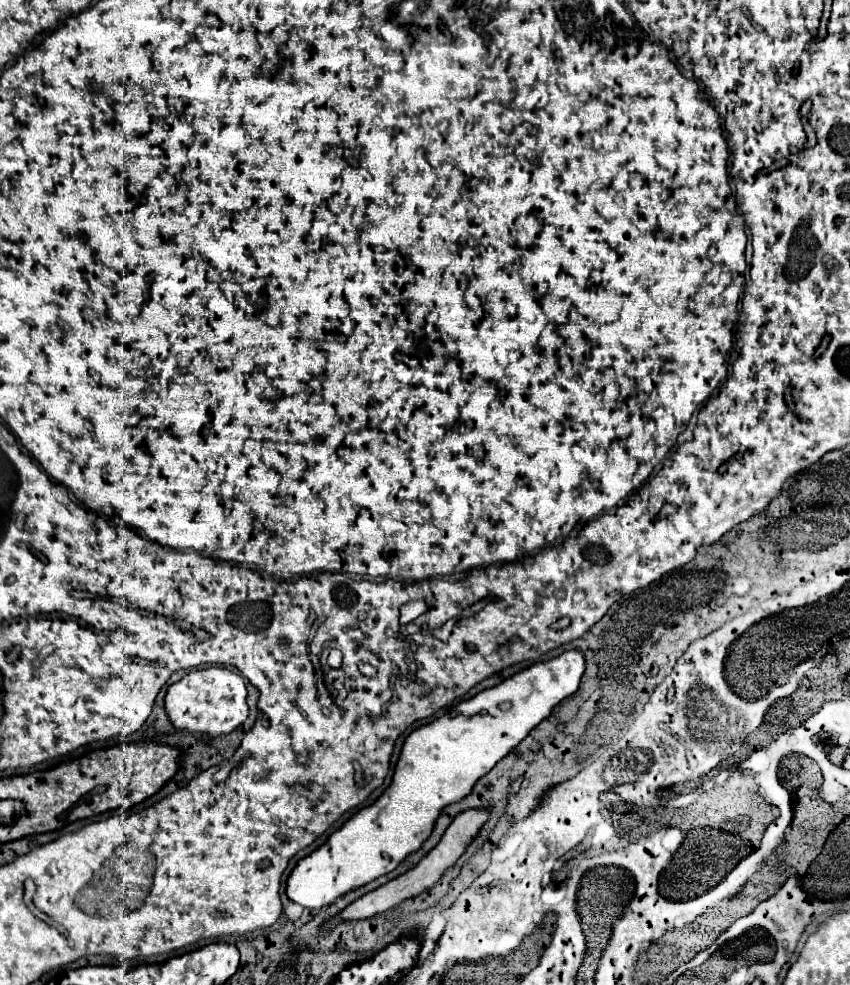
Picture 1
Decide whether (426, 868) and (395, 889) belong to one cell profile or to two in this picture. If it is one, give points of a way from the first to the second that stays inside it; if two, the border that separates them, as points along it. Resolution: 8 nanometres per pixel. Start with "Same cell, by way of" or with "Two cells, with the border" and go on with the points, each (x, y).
Same cell, by way of (410, 881)

